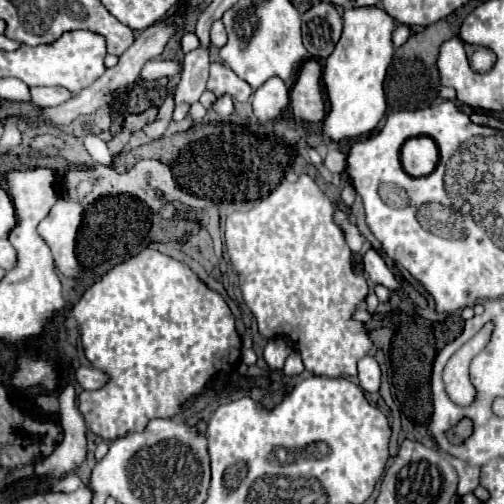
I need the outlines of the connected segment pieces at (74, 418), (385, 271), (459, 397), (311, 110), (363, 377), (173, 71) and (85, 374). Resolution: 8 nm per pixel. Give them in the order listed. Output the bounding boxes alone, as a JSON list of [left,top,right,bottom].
[[36,384,86,478],[364,248,400,292],[444,324,494,406],[290,58,326,122],[358,356,382,392],[140,60,180,84],[76,368,108,390]]

